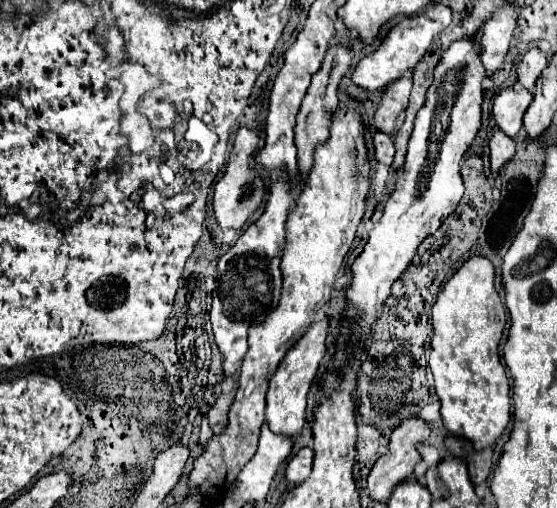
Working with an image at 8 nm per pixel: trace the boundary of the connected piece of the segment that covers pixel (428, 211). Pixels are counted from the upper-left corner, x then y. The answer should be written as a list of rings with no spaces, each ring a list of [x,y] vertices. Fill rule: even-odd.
[[[474,35],[454,41],[442,51],[440,63],[434,69],[434,81],[426,93],[426,103],[414,119],[404,171],[386,201],[382,219],[374,223],[364,251],[352,265],[354,279],[346,291],[348,309],[344,311],[344,317],[350,321],[360,317],[360,325],[364,325],[364,341],[360,343],[366,343],[368,337],[372,337],[372,321],[376,321],[376,313],[380,313],[388,299],[392,283],[410,265],[418,245],[442,225],[444,217],[458,207],[458,201],[464,195],[460,161],[480,131],[484,99],[482,81],[488,77],[476,49],[478,43],[480,39]]]

